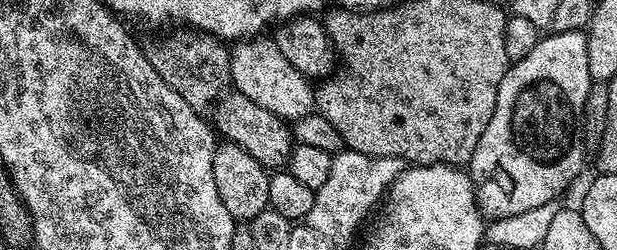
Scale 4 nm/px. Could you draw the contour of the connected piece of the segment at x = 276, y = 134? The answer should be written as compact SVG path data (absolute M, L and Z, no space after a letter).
M227 91L214 102L212 125L219 138L238 144L257 163L270 171L281 170L289 162L290 153L296 144L291 126L287 122L272 115L272 111L267 111L265 107L260 107L260 103L252 103L248 95L237 91Z

